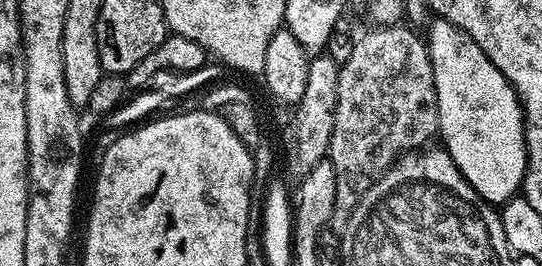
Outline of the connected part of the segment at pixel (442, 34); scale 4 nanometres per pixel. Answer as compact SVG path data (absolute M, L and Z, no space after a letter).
M436 19L430 23L428 32L441 144L456 163L462 178L475 189L479 197L495 207L501 206L521 190L522 180L526 178L526 122L518 92L509 79L494 66L492 59L488 59L484 51L480 51L472 35L468 35L460 27Z

